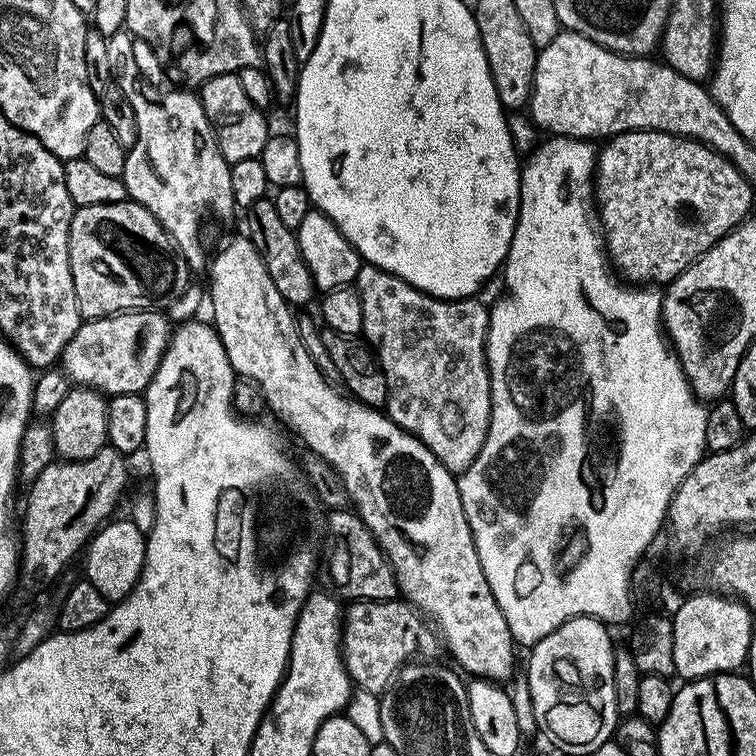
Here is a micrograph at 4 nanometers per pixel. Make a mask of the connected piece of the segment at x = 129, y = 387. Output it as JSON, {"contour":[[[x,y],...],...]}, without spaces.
{"contour":[[[133,310],[118,312],[114,316],[103,316],[97,320],[84,320],[80,329],[66,342],[64,352],[58,361],[59,367],[71,380],[73,385],[82,388],[94,388],[103,392],[105,397],[121,396],[122,394],[140,394],[154,378],[158,366],[168,349],[170,324],[160,310]]]}

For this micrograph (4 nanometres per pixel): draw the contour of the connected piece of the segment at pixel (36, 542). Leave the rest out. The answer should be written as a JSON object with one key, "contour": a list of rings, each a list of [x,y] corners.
{"contour":[[[106,446],[92,458],[54,462],[46,466],[38,478],[31,480],[29,488],[32,489],[28,492],[28,505],[24,508],[24,537],[21,535],[18,540],[18,576],[22,584],[24,580],[25,586],[32,588],[35,584],[48,584],[58,579],[64,567],[85,551],[88,541],[113,515],[111,512],[128,484],[128,464],[124,460],[127,459],[115,448]]]}

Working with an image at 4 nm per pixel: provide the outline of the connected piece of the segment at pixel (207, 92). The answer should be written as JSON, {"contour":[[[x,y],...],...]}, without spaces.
{"contour":[[[235,72],[218,74],[205,84],[199,85],[198,95],[206,118],[216,135],[222,158],[226,158],[229,165],[242,162],[242,158],[259,158],[262,154],[262,146],[266,146],[270,135],[268,120],[264,117],[265,109],[254,106],[254,102],[250,102],[239,75]]]}

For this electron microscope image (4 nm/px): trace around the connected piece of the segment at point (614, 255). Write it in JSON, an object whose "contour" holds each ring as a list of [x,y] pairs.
{"contour":[[[620,132],[618,135],[611,137],[605,144],[608,145],[604,149],[601,147],[596,157],[594,200],[598,205],[598,224],[602,229],[602,240],[606,245],[606,255],[611,267],[625,281],[636,286],[656,284],[660,284],[656,286],[667,286],[676,277],[682,275],[697,258],[706,254],[706,250],[710,250],[710,246],[717,244],[730,230],[734,230],[739,224],[743,224],[745,220],[749,219],[751,212],[748,211],[752,208],[754,189],[746,182],[746,178],[742,178],[740,171],[713,148],[707,148],[705,144],[700,144],[697,140],[688,140],[685,136],[672,136],[668,132]]]}

